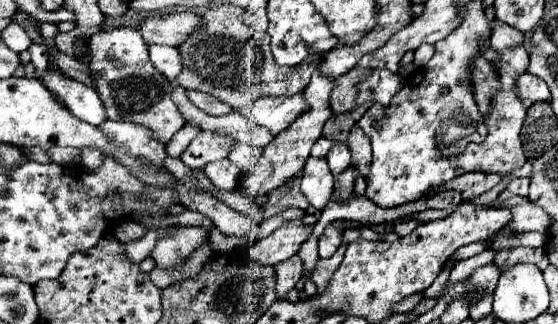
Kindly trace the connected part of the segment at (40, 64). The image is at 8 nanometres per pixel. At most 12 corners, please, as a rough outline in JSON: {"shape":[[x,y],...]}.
{"shape":[[31,44],[33,78],[41,80],[47,68],[47,50]]}

